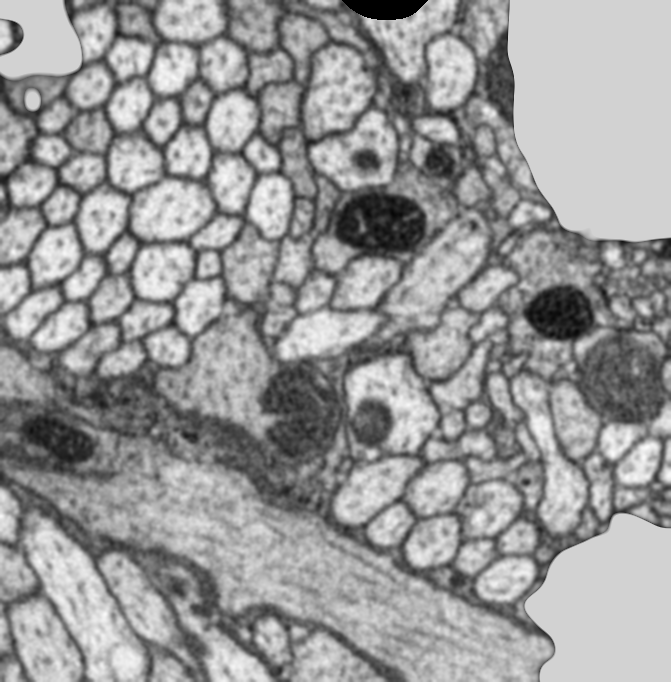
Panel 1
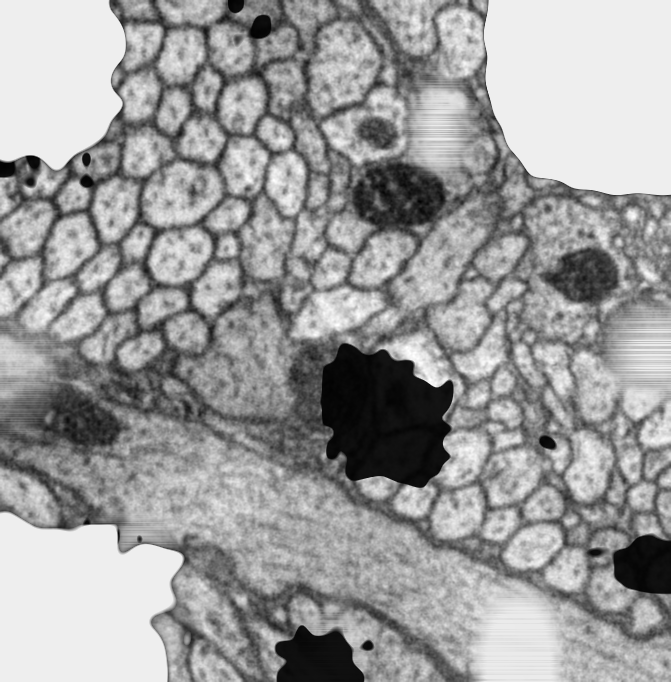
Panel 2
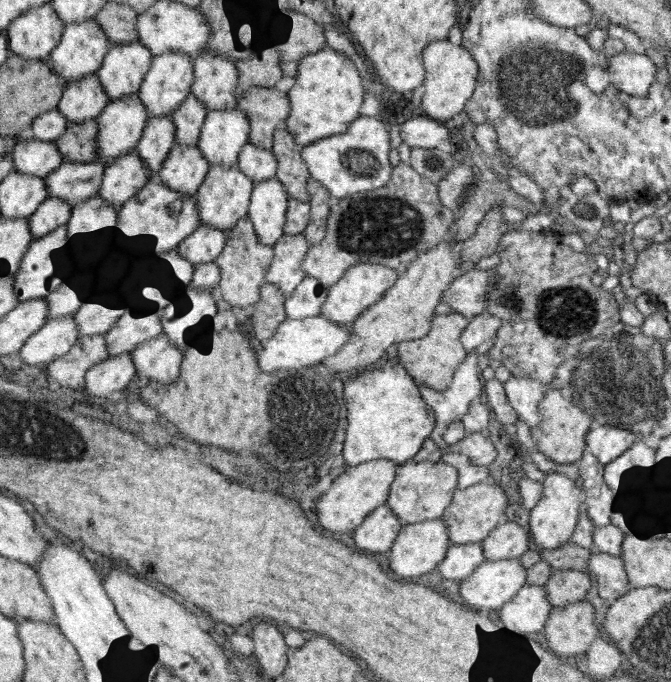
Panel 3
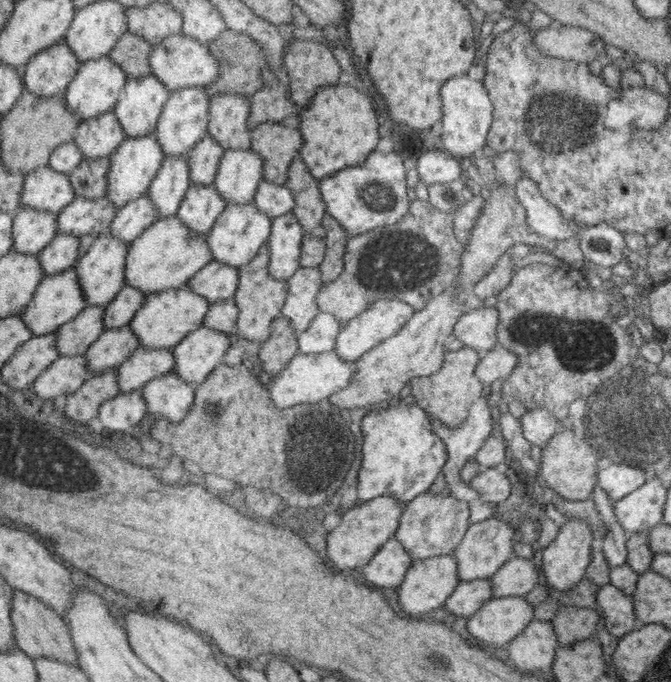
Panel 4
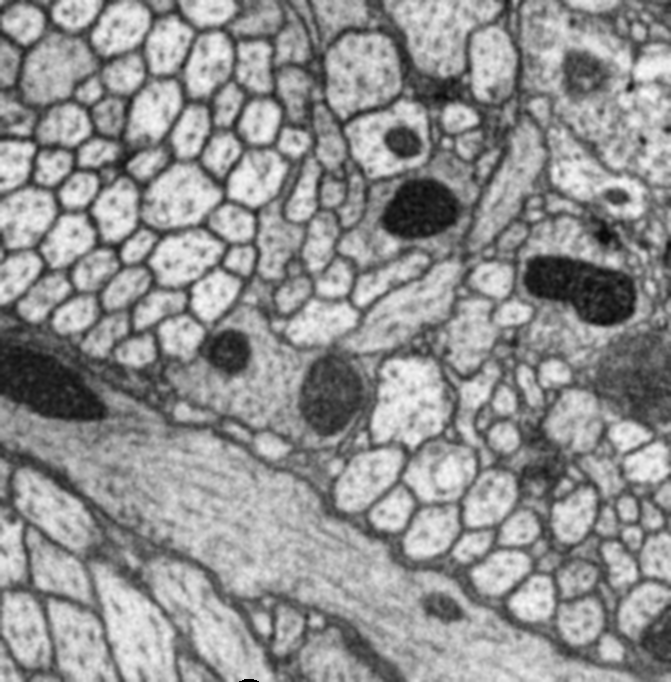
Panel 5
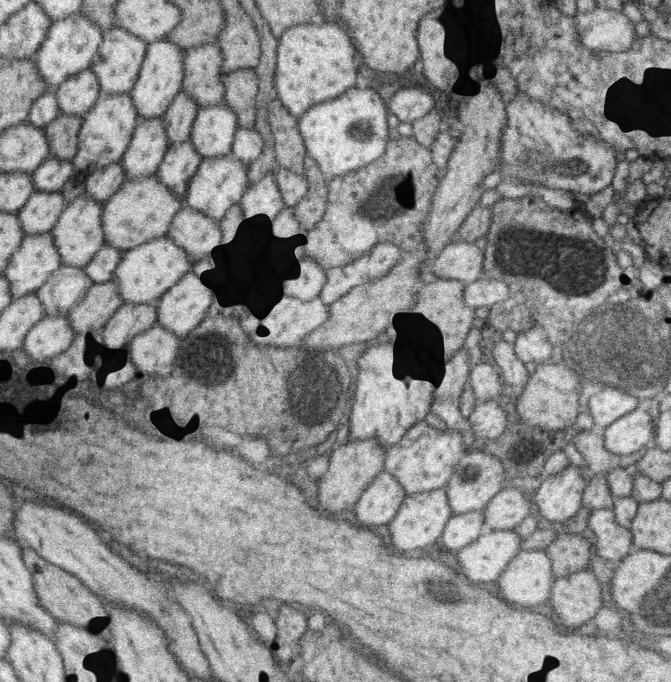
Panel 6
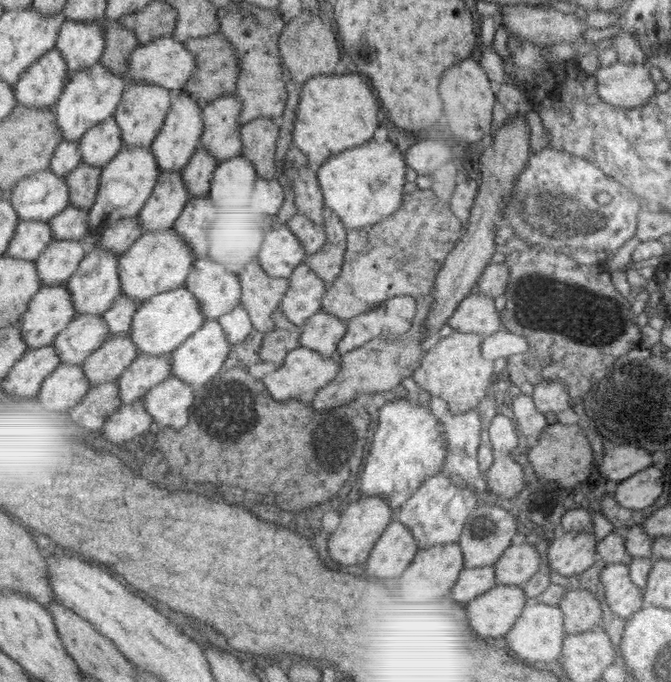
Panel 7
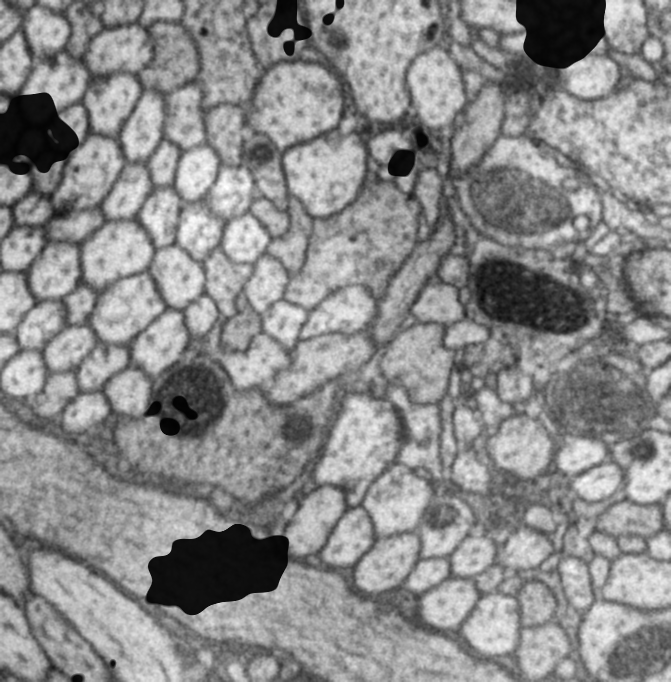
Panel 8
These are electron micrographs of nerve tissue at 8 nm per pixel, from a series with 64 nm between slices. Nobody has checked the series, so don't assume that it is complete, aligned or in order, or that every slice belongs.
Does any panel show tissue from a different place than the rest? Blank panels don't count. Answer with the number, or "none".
none

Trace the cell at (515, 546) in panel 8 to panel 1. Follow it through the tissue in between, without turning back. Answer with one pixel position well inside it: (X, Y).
(567, 492)

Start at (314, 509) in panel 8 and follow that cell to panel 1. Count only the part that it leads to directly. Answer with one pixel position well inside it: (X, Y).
(371, 487)

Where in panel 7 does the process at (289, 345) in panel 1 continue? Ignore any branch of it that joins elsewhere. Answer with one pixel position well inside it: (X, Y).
(305, 372)

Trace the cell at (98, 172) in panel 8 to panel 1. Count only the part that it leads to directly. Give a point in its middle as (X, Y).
(128, 109)

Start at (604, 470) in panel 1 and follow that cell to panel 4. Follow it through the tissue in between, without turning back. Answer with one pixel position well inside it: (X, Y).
(616, 543)

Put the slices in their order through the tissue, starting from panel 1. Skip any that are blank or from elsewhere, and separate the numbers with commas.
1, 2, 3, 4, 5, 6, 7, 8

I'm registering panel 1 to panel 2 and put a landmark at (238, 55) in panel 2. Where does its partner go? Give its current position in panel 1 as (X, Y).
(226, 78)

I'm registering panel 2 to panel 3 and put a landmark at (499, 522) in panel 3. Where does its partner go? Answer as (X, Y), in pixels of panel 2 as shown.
(530, 487)

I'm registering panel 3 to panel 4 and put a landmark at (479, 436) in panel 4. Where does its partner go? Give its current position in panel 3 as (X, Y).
(462, 403)

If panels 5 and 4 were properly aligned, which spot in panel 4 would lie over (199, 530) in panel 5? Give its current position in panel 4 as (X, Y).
(188, 595)

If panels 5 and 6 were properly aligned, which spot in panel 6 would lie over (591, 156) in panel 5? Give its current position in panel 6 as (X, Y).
(553, 129)

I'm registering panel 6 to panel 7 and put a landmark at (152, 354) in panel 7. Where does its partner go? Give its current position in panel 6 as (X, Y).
(131, 309)

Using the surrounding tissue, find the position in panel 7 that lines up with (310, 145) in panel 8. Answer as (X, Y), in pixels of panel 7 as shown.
(341, 160)

